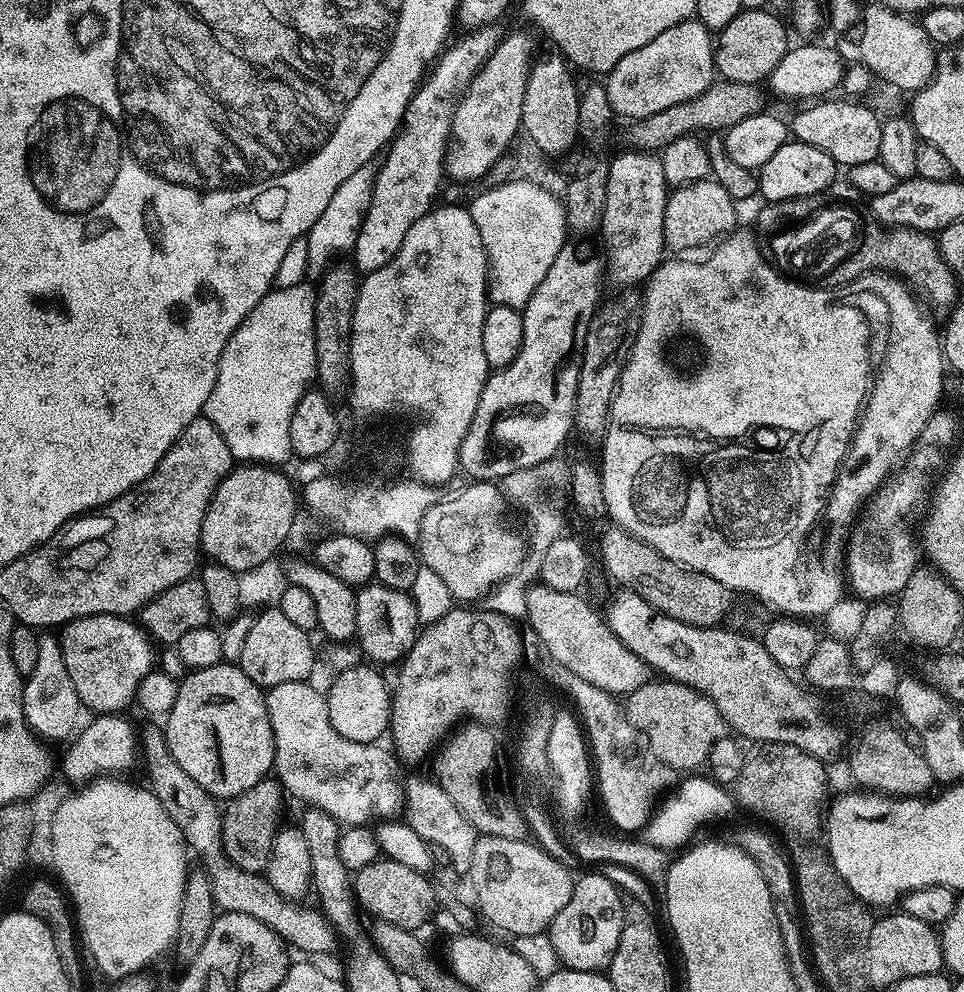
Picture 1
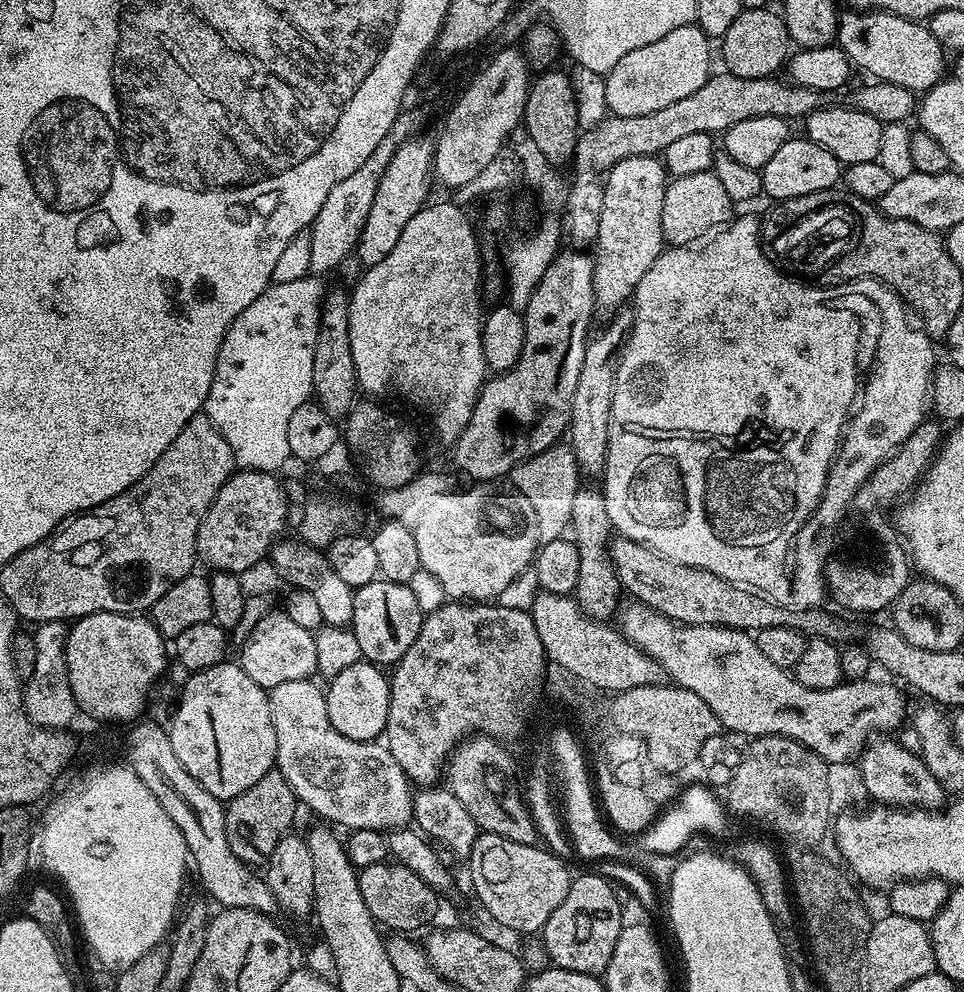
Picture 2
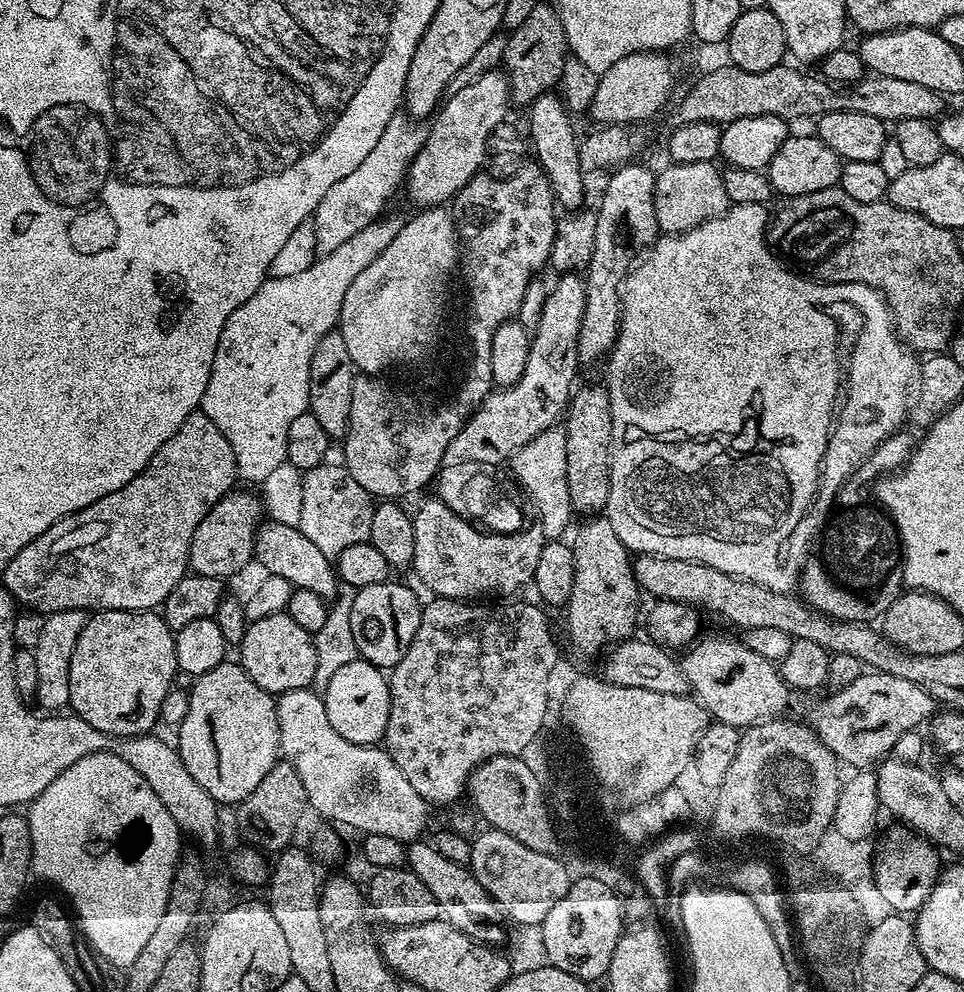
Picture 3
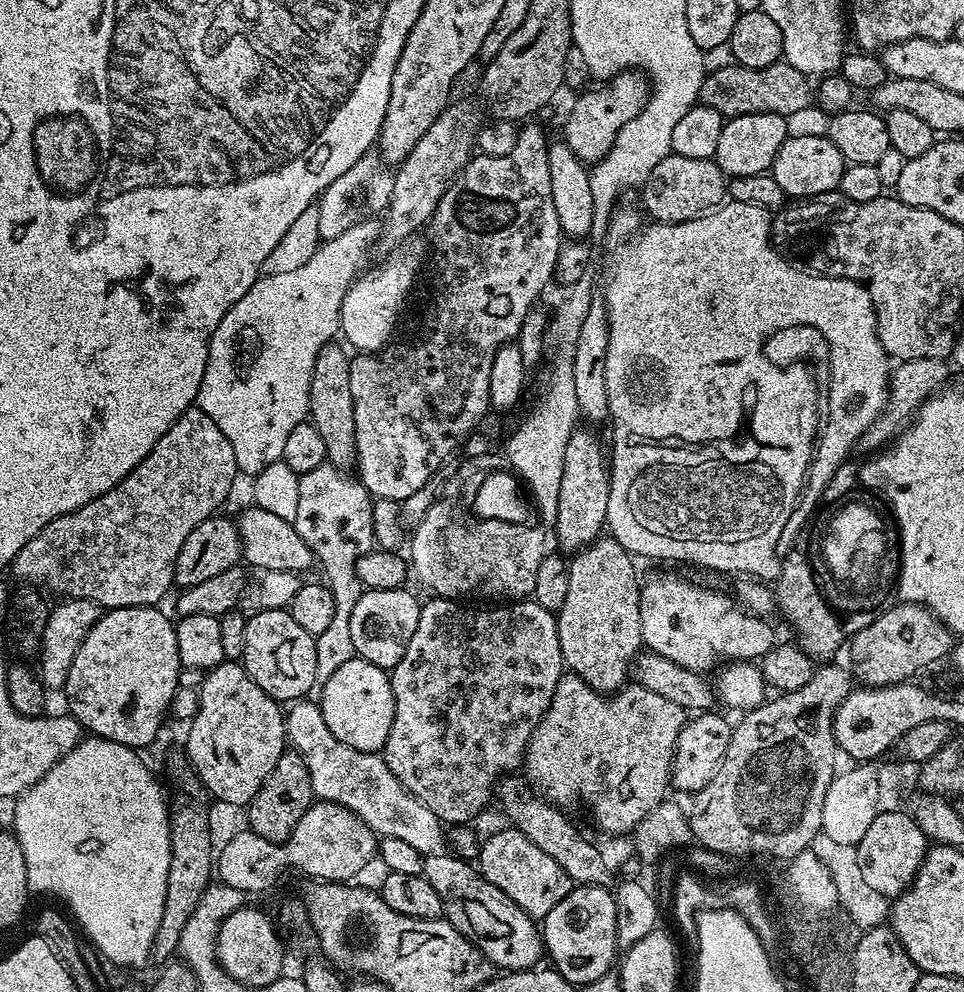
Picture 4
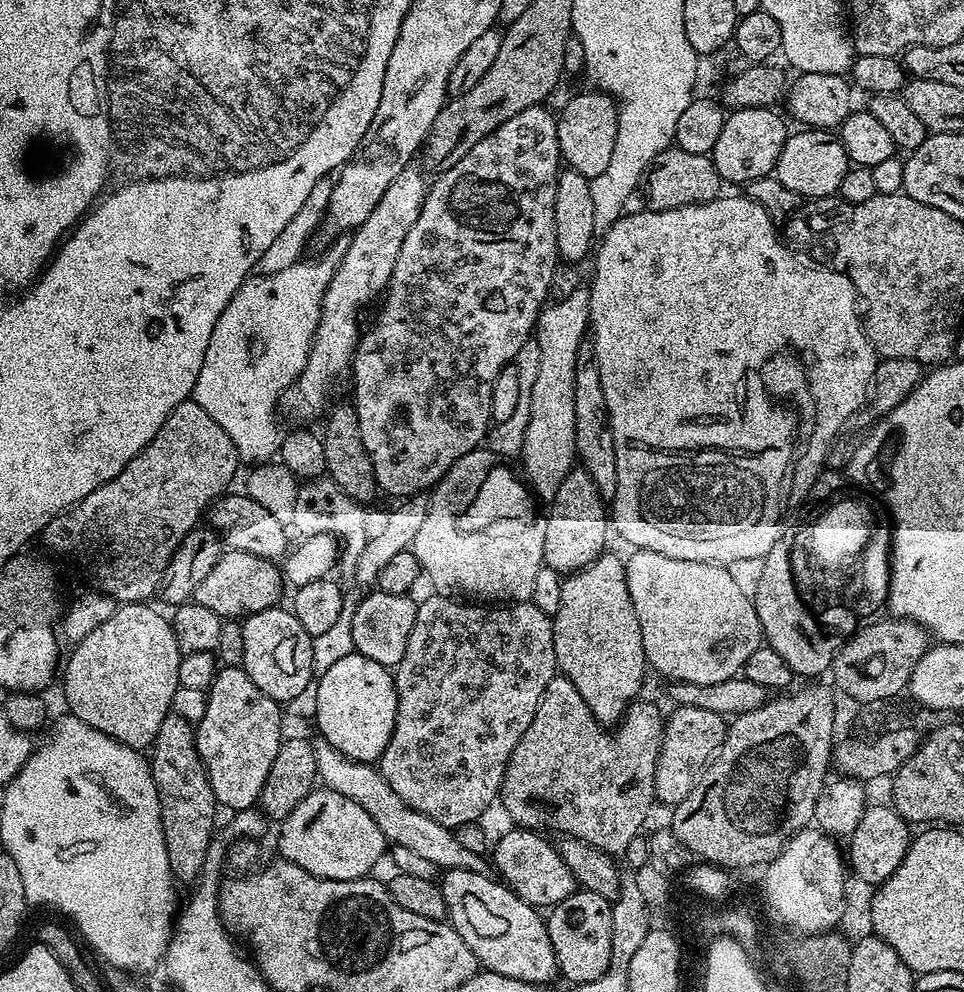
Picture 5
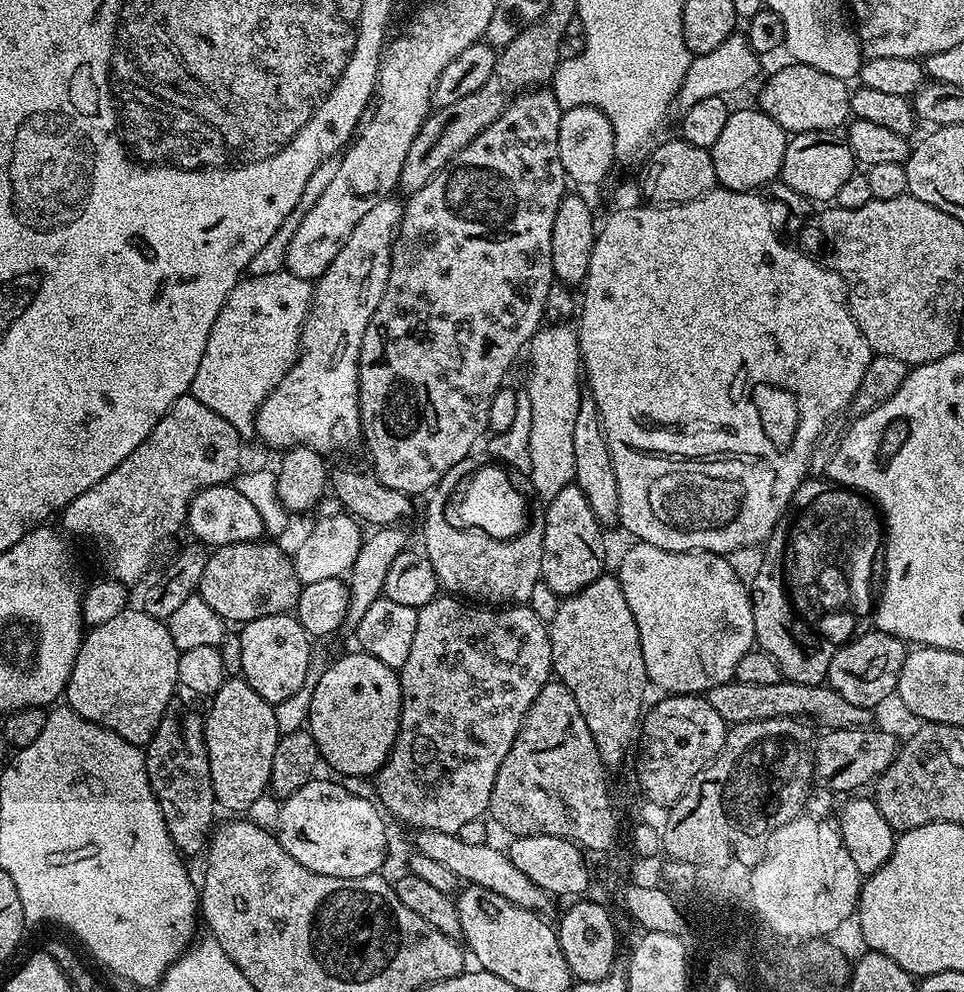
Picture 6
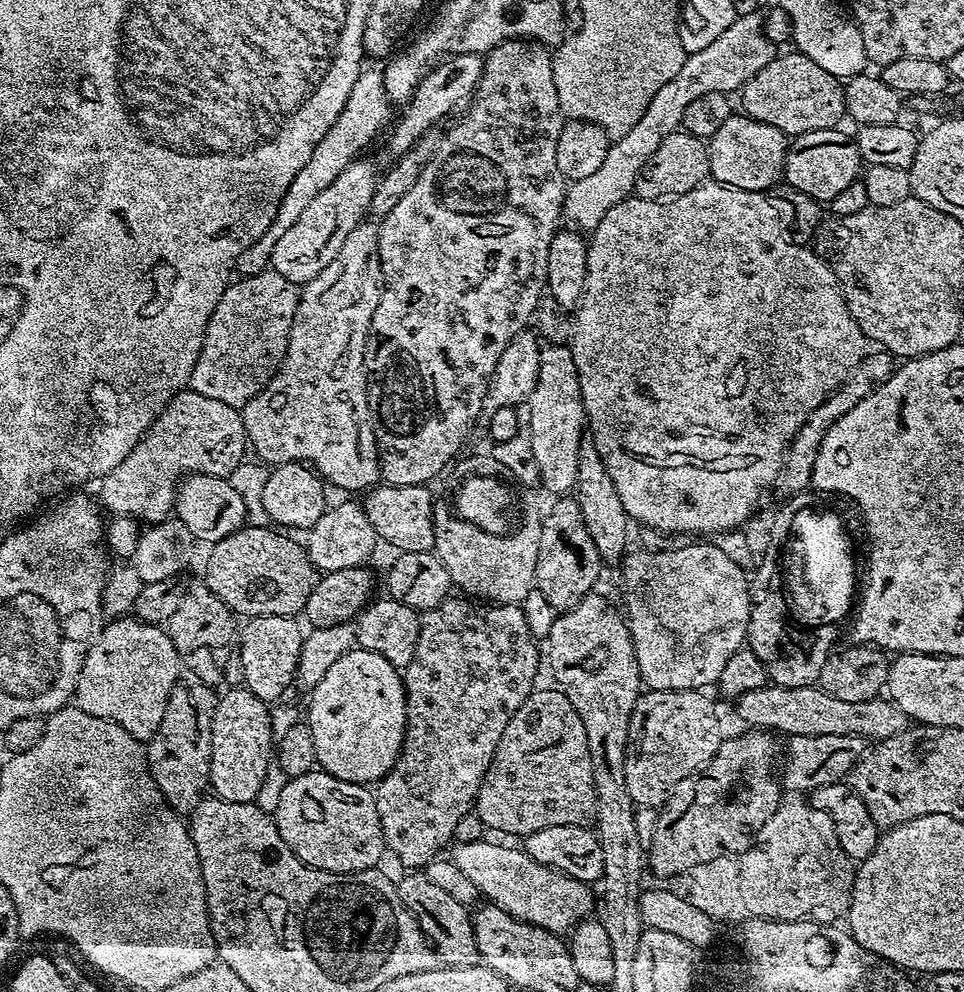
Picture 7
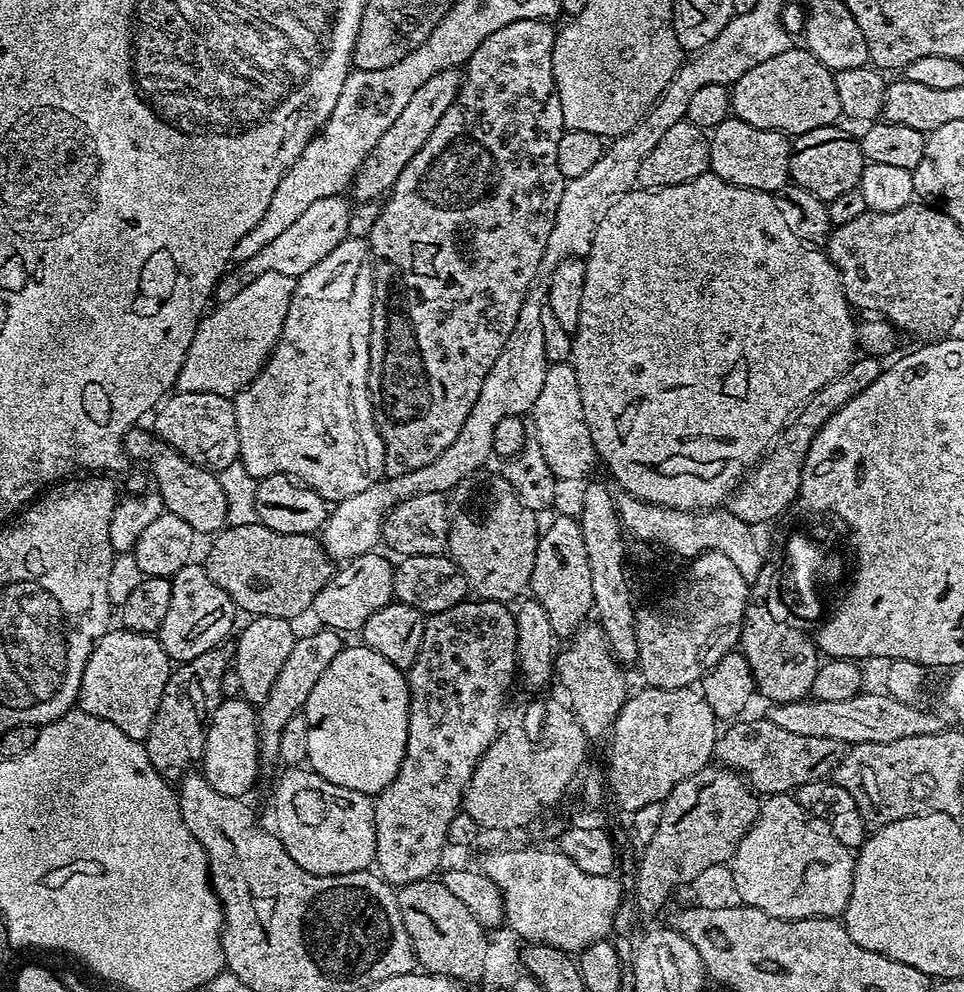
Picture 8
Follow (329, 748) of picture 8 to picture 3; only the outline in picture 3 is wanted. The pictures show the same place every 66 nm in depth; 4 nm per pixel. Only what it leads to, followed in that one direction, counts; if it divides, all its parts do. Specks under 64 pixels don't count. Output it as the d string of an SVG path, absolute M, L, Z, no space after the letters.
M355 658L336 670L323 698L330 726L334 726L334 730L338 730L338 734L342 734L346 742L376 746L383 741L390 714L388 676L381 669L375 668L369 660Z

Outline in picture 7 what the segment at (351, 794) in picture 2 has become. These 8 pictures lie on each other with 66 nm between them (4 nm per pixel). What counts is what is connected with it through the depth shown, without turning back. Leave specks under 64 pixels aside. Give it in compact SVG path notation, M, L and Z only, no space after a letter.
M483 838L469 844L457 843L451 849L450 858L458 870L474 882L485 901L497 904L515 920L524 920L545 928L547 932L564 934L589 919L593 889L581 880L570 878L565 872L538 863L523 847L507 848L504 844L495 844L490 838Z

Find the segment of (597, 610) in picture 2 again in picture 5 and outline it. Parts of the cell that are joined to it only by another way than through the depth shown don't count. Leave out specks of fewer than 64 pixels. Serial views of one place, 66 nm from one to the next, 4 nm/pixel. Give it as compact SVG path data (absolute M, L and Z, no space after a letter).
M608 550L590 562L590 566L565 575L561 586L561 606L552 616L552 629L559 675L574 682L574 690L582 694L582 700L586 706L590 706L600 724L619 725L628 707L643 693L640 691L644 688L644 672L648 668L648 659L644 657L642 646L642 626L638 626L638 614L634 614L634 602L630 600L624 560Z

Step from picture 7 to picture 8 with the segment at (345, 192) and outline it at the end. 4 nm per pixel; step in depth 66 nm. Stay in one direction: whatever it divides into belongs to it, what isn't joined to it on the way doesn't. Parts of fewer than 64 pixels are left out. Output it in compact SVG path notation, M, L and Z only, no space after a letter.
M343 195L318 198L318 202L313 202L279 238L274 238L274 242L269 242L263 250L258 250L254 258L248 258L244 264L225 271L216 284L215 299L221 304L230 302L234 294L238 294L246 286L250 286L254 278L267 272L299 278L302 274L306 274L306 270L318 266L318 262L322 262L322 258L326 258L326 254L334 250L334 246L338 246L348 238L350 207L348 208L349 201L344 199Z

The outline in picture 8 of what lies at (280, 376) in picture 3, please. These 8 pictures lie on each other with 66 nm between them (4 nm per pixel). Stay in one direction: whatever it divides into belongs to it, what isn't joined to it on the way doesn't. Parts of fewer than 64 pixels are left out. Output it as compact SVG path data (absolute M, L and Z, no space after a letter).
M267 272L254 278L250 286L234 294L230 302L217 303L196 327L194 342L190 342L188 357L182 364L182 370L176 379L176 388L181 392L201 392L202 394L222 394L229 398L235 397L237 392L241 392L264 369L268 355L272 353L282 334L282 326L286 322L286 310L290 310L290 298L295 289L296 280L293 277Z

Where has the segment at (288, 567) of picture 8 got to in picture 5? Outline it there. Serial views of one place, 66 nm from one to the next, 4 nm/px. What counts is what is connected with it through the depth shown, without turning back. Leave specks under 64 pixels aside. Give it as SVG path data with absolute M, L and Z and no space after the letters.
M225 551L218 566L206 574L202 586L198 586L195 603L214 610L222 618L243 618L253 612L277 607L281 603L280 595L286 589L283 571L273 561L258 558L258 554Z

